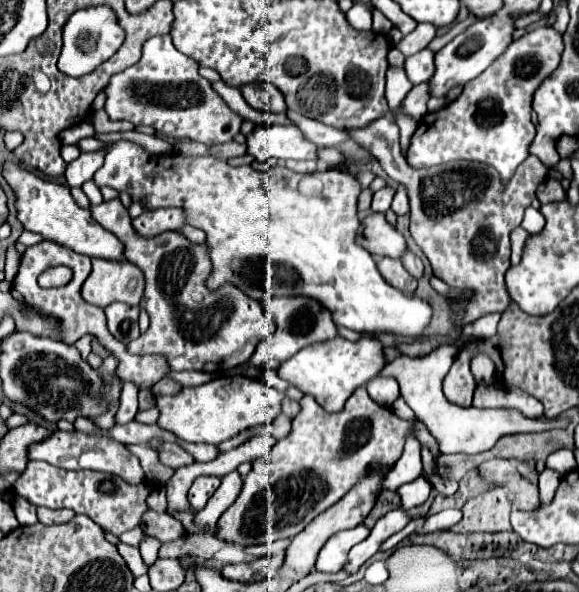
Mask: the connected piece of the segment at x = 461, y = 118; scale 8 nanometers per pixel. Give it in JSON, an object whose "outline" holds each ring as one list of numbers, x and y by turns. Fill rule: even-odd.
{"outline":[[537,27,529,33,525,33,521,39,513,41,507,51,497,57,477,79,469,81,463,87,463,93,455,99,455,103,447,105,445,109,437,113,427,113,415,135,411,137,411,147,407,151,407,163,415,169,427,169,435,165,443,165,447,161,455,159,467,159,467,161,481,161,497,169,501,175,501,183,507,185,511,177,515,175,517,167,529,157,529,147,535,139,535,125,531,123,531,111,533,111,533,95,561,63,563,53,563,35,555,31,553,27]]}

